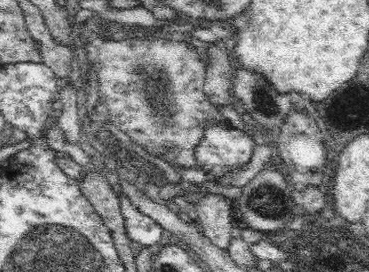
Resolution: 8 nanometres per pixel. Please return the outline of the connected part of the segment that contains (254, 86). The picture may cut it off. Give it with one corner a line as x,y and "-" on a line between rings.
242,65
233,68
232,82
232,92
255,122
270,129
282,126
282,120
292,106
288,92
276,89
260,71
252,71

